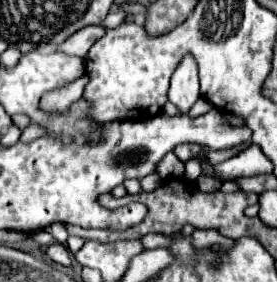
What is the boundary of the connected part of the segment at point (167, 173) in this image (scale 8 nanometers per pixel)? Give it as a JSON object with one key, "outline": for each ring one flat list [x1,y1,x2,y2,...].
{"outline":[[167,153,165,159,161,159,161,163,157,165,155,173,165,181,165,179,173,179,183,175,183,161,177,159,175,153]]}

